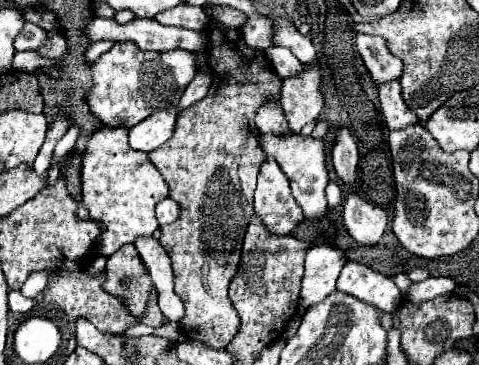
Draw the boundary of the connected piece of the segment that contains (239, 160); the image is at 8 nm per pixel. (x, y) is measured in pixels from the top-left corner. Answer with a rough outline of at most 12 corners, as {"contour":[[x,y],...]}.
{"contour":[[209,17],[213,85],[149,153],[181,205],[159,243],[189,339],[225,349],[227,295],[281,77]]}

